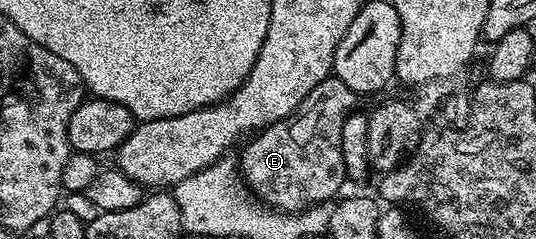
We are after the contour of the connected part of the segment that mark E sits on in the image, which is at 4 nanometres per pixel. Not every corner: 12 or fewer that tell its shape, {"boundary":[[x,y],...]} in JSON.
{"boundary":[[334,74],[237,160],[264,204],[302,212],[348,179],[357,94]]}

